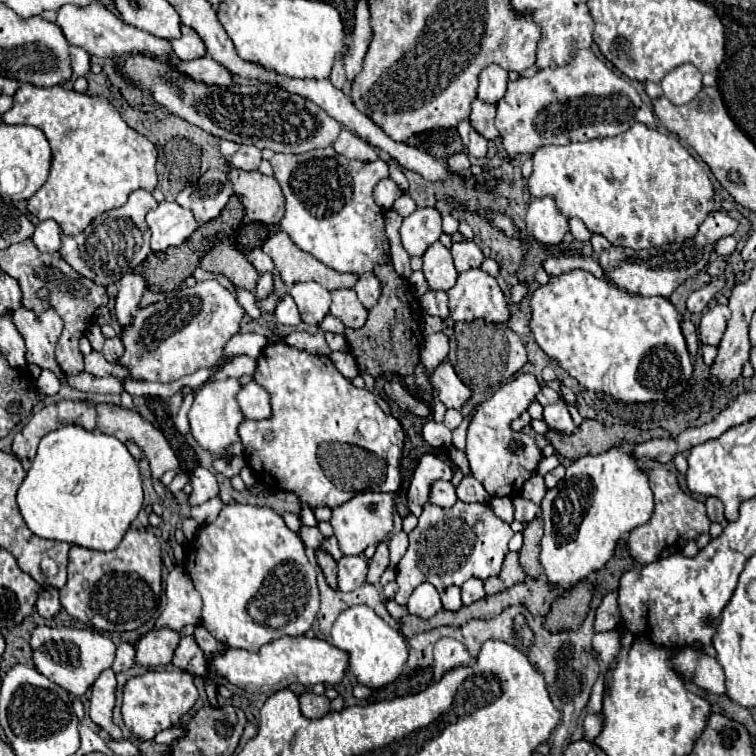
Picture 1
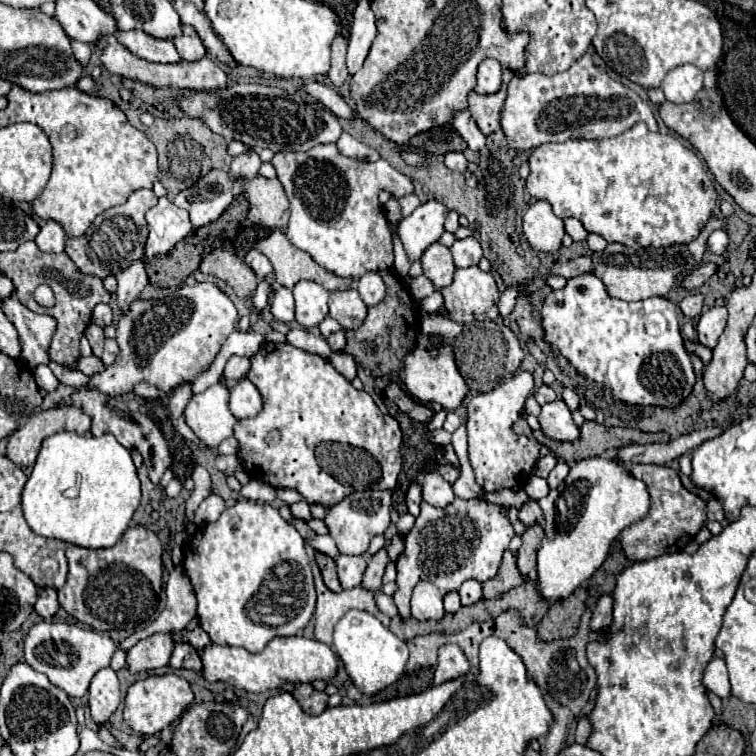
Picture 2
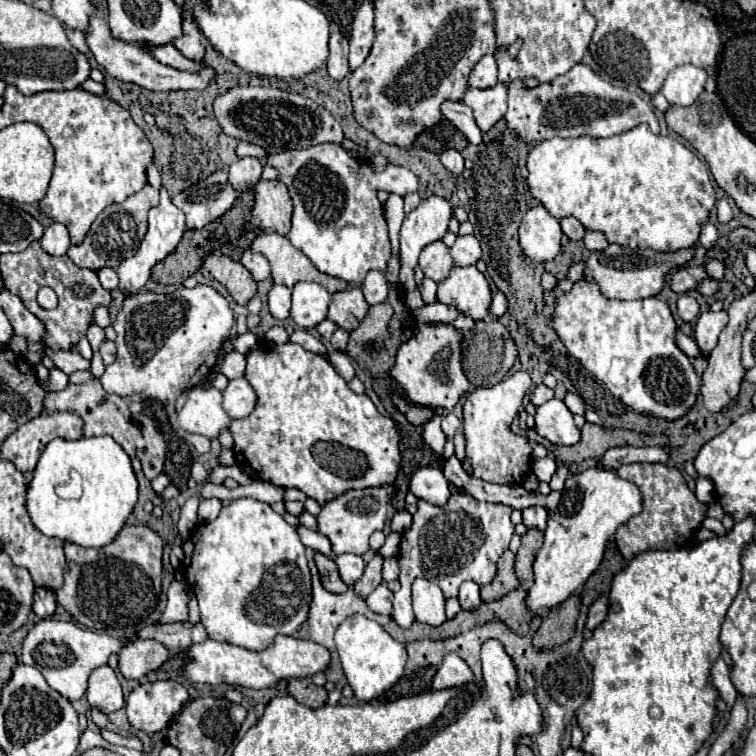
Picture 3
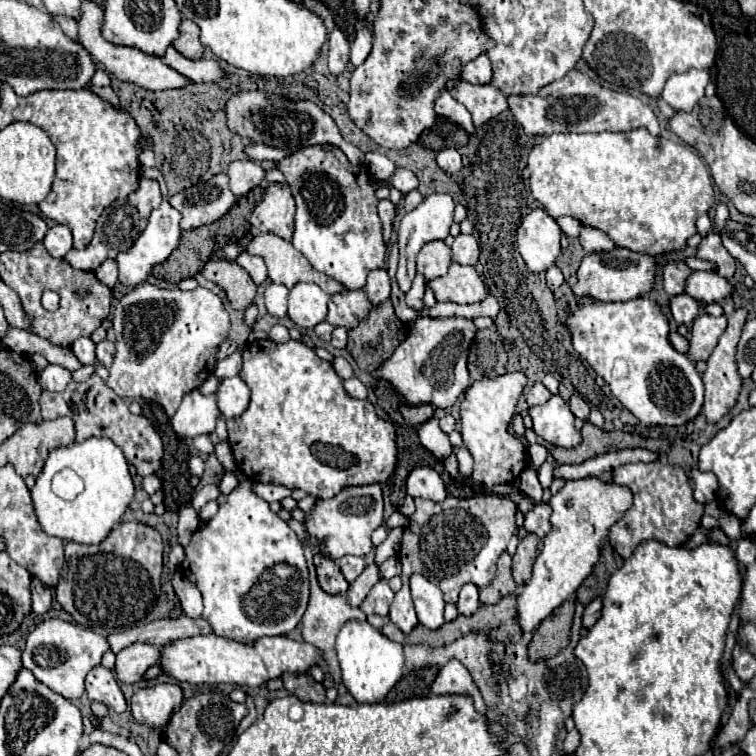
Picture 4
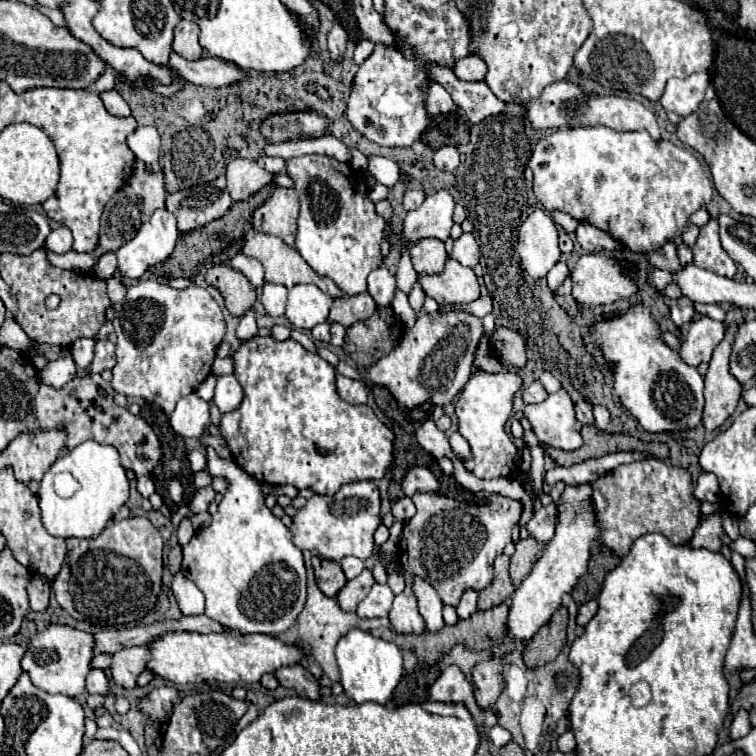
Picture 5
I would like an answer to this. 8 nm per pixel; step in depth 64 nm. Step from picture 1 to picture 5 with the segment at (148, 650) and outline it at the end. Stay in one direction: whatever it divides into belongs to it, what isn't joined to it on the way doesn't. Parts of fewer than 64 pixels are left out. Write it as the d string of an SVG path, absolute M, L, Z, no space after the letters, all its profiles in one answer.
M144 646L122 648L112 656L110 680L122 688L134 688L138 674L144 672L146 658L150 658L150 652Z

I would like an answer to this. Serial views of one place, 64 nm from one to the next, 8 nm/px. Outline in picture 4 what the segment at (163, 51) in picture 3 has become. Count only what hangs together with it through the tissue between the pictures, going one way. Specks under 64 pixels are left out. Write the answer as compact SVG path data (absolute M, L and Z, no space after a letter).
M172 46L166 50L166 54L162 56L162 62L166 62L170 68L174 68L176 72L180 72L182 76L186 76L190 82L220 82L226 76L226 70L220 66L218 60L208 60L208 58L200 58L200 60L190 60L184 58L182 54L178 54Z

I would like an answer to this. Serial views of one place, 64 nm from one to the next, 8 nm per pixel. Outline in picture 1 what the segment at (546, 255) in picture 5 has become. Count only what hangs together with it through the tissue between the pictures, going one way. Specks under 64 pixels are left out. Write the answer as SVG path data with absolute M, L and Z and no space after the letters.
M536 198L526 212L526 228L536 242L556 246L568 232L568 218L558 214L552 198Z

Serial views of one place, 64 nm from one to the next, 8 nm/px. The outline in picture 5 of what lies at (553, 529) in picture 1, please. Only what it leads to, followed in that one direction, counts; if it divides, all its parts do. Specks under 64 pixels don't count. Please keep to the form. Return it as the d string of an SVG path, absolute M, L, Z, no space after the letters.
M566 486L562 498L558 504L558 526L552 542L546 546L546 552L532 568L530 576L522 580L520 588L512 594L510 600L510 612L508 612L508 624L506 632L516 642L530 640L558 610L562 604L562 596L568 594L578 578L586 572L586 564L590 558L590 546L598 538L598 528L594 520L594 512L590 508L590 494L592 488L586 486Z

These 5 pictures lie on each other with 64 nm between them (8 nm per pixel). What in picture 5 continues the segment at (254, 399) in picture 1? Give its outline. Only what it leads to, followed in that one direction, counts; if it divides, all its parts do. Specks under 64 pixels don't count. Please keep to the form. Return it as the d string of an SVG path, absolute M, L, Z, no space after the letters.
M222 374L216 376L216 390L214 390L214 404L220 408L220 412L230 412L236 410L242 402L242 386L232 374Z

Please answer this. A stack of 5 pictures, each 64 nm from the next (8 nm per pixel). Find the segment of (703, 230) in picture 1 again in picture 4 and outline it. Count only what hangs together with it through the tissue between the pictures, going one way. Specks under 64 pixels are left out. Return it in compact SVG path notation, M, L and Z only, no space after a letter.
M616 248L612 252L594 252L582 258L580 268L576 272L578 282L572 286L578 298L588 296L598 302L626 302L646 294L652 288L656 272L656 258L630 252L626 248Z

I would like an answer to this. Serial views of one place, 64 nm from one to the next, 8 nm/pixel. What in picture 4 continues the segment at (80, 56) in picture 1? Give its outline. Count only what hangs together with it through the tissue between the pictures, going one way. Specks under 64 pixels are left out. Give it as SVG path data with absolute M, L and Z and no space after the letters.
M52 14L52 18L62 26L64 34L66 34L68 38L72 38L72 40L78 38L78 26L76 26L76 22L74 22L72 18L68 18L68 16L60 16L60 14Z

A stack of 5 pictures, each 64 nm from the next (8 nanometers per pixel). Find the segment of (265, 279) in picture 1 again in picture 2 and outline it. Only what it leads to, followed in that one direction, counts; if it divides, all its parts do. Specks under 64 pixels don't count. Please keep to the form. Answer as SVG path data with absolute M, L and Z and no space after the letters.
M262 280L262 282L258 284L254 296L252 296L252 312L262 310L262 308L268 304L268 300L270 300L270 286Z

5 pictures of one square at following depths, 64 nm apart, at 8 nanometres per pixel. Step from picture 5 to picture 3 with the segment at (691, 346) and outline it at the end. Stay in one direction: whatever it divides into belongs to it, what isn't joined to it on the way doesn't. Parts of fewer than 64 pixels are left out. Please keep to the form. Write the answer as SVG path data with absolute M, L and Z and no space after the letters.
M724 310L722 312L704 312L698 316L696 326L694 326L694 340L696 340L702 356L708 356L714 350L718 336L724 330L726 322L728 322L728 314Z

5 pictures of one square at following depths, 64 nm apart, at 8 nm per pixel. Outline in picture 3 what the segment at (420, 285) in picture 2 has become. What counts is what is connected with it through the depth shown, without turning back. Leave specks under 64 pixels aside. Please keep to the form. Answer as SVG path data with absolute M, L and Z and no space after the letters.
M424 278L422 286L420 286L420 292L422 292L422 298L426 304L434 304L436 302L436 282L430 280L430 278Z

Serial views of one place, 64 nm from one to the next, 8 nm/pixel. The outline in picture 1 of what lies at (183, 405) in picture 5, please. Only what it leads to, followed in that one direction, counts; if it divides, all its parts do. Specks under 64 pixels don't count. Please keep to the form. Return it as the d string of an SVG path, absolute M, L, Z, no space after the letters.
M228 378L228 380L214 380L208 382L196 396L192 402L192 408L188 412L188 420L190 420L190 430L192 436L198 440L198 444L202 448L206 448L208 452L216 454L216 456L224 456L228 444L238 442L238 426L244 420L242 412L238 410L236 404L236 392L240 390L240 384L236 378Z

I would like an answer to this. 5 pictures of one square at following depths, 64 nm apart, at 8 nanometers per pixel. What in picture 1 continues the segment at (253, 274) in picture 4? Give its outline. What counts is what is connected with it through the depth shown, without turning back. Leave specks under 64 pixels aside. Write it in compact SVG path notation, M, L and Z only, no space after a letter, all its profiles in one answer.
M254 248L254 250L248 254L248 262L256 268L258 274L264 274L264 272L272 272L272 270L274 270L274 264L272 264L270 256L266 256L260 248Z

